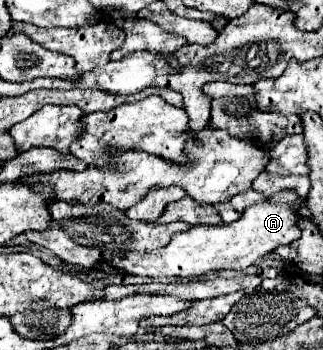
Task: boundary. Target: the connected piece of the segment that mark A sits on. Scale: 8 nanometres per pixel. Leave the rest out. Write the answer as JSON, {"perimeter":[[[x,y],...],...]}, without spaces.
{"perimeter":[[[279,191],[277,195],[267,197],[261,203],[249,205],[243,215],[233,223],[219,225],[195,225],[185,233],[175,233],[171,243],[159,251],[151,253],[129,253],[127,257],[117,257],[109,265],[131,273],[131,275],[149,275],[149,277],[199,277],[219,269],[243,271],[245,267],[257,263],[261,257],[271,253],[279,245],[289,245],[301,237],[297,227],[299,209],[305,205],[305,199],[299,201],[295,191]]]}

